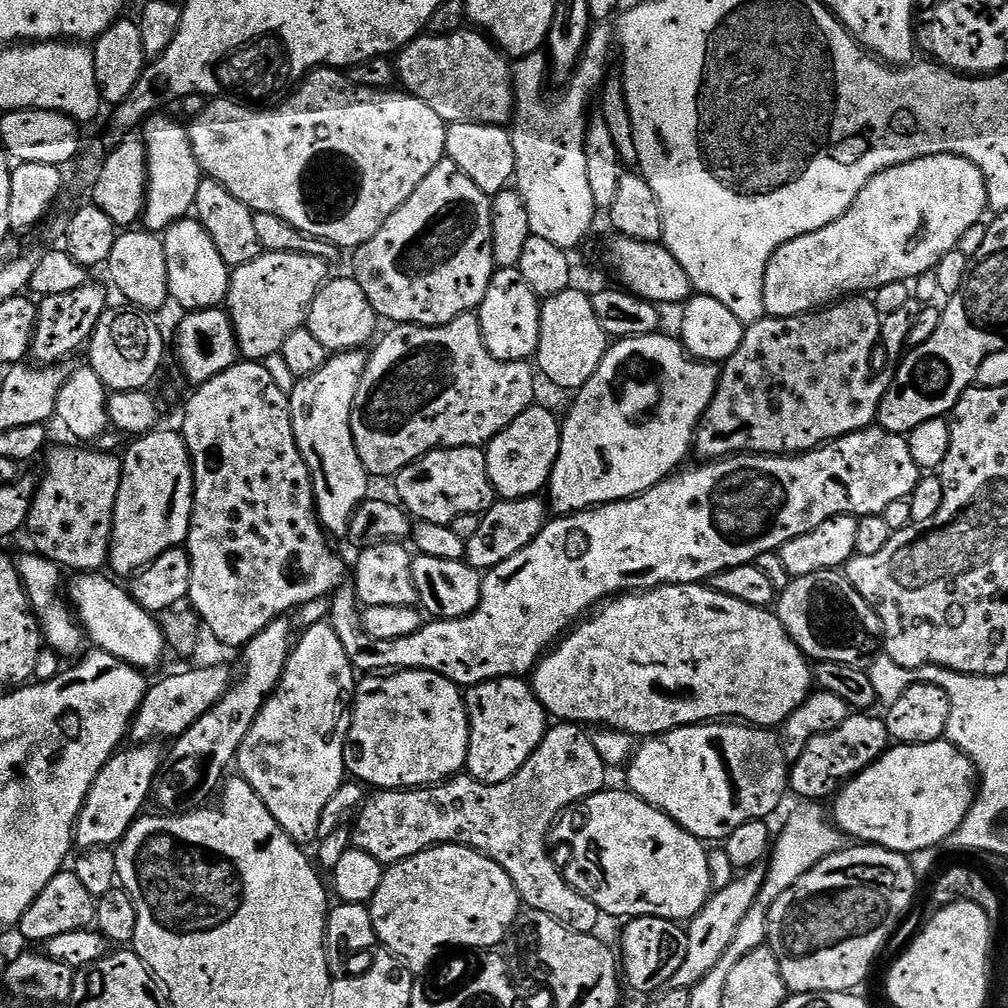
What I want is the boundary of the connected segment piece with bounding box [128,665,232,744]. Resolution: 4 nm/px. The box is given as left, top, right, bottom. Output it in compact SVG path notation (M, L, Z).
M218 666L200 669L197 667L180 674L174 674L155 682L149 687L140 703L132 725L129 728L129 739L133 743L153 743L157 736L170 738L169 740L183 736L186 729L194 724L200 717L204 717L212 709L231 687L230 668Z

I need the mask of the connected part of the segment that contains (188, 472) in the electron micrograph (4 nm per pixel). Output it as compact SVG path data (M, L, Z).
M157 430L131 441L128 453L123 453L122 482L118 486L118 502L114 502L114 522L112 541L108 551L109 569L117 572L117 577L131 578L146 565L157 560L166 550L181 547L188 539L188 527L192 521L192 460L188 448L179 431Z

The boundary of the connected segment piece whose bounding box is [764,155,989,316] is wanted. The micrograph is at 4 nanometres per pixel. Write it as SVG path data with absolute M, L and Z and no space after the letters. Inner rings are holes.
M923 156L917 160L894 166L885 172L879 172L874 178L870 178L870 182L866 182L866 186L842 218L830 222L830 226L822 226L822 230L814 230L810 234L802 234L802 238L794 238L790 242L786 242L772 255L766 266L766 278L764 279L764 311L769 316L800 316L803 312L814 312L821 308L827 308L857 294L875 293L876 289L886 286L890 282L915 281L923 272L933 271L943 256L957 251L962 234L966 234L966 230L970 230L970 226L981 223L985 219L984 212L988 211L988 195L986 194L984 175L978 170L978 166L974 166L972 162L961 156Z

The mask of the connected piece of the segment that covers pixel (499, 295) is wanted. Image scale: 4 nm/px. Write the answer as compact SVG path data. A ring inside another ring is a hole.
M502 268L493 272L486 298L478 309L486 350L490 350L494 358L506 362L531 361L536 355L540 337L540 305L541 301L534 290L530 290L519 268Z

